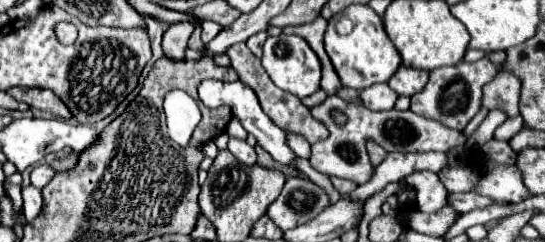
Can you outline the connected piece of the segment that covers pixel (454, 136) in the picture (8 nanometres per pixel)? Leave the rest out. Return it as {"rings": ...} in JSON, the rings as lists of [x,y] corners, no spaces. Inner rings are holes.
{"rings":[[[330,95],[330,97],[326,97],[324,103],[320,103],[316,107],[310,107],[310,113],[312,113],[314,119],[324,123],[326,129],[330,131],[330,135],[324,141],[318,141],[318,143],[312,145],[310,165],[320,173],[336,175],[336,177],[354,181],[356,185],[368,183],[370,177],[374,175],[374,165],[370,163],[368,151],[366,151],[366,141],[368,139],[372,139],[374,143],[380,143],[388,151],[400,151],[400,153],[448,151],[450,147],[454,147],[454,143],[458,143],[458,139],[462,139],[460,131],[446,129],[438,121],[430,121],[426,117],[420,117],[420,115],[412,113],[412,111],[398,111],[398,109],[370,111],[368,107],[364,107],[362,101],[346,103],[344,99],[336,97],[336,95]],[[332,109],[340,109],[342,113],[346,113],[348,123],[344,127],[338,127],[330,119]]]}

